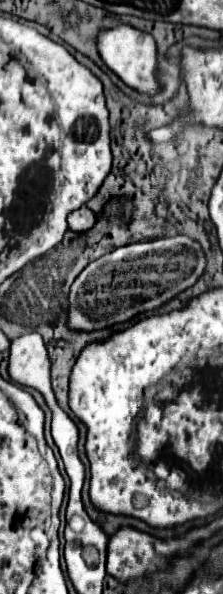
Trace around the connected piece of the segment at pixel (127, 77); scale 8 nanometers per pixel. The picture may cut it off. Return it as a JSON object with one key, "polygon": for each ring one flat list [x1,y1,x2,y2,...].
{"polygon":[[118,25,114,29,104,29,98,39,98,53,108,69,112,69,128,87,136,89,142,95,154,97,160,91,158,83,158,49,156,41,150,33,144,33,140,29,134,29,130,25]]}

